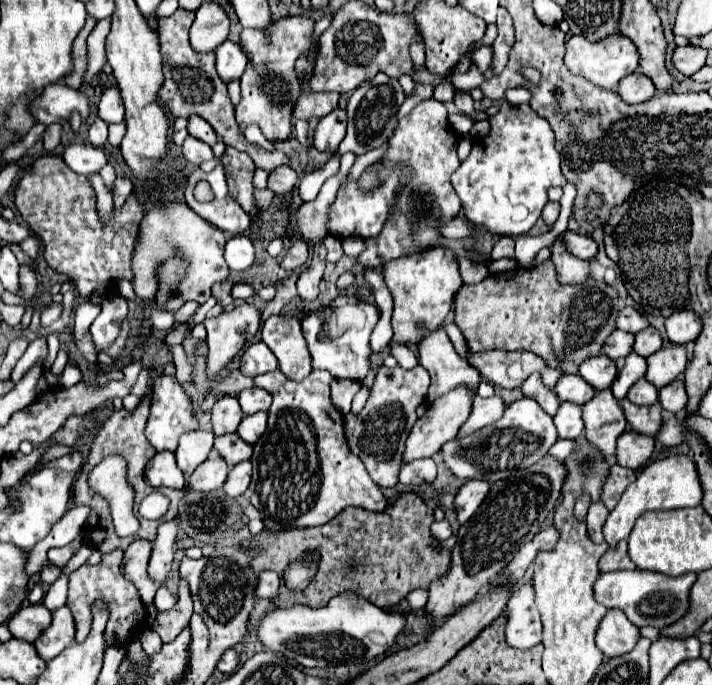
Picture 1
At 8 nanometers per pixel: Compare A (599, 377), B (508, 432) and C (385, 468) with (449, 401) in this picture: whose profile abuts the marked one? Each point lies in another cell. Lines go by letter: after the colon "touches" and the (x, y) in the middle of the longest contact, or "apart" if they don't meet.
A: apart
B: touches (443, 444)
C: touches (405, 440)

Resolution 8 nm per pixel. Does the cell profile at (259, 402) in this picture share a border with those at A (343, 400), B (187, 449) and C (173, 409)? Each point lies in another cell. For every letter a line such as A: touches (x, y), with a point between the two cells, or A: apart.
A: apart
B: apart
C: apart

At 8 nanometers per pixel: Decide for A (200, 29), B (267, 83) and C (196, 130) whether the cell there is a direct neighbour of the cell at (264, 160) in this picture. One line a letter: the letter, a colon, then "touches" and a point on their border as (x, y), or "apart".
A: touches (189, 39)
B: touches (237, 120)
C: touches (207, 123)

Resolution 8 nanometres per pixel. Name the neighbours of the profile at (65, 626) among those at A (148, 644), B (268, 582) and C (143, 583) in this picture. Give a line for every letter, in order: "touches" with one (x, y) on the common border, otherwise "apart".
A: apart
B: apart
C: apart

